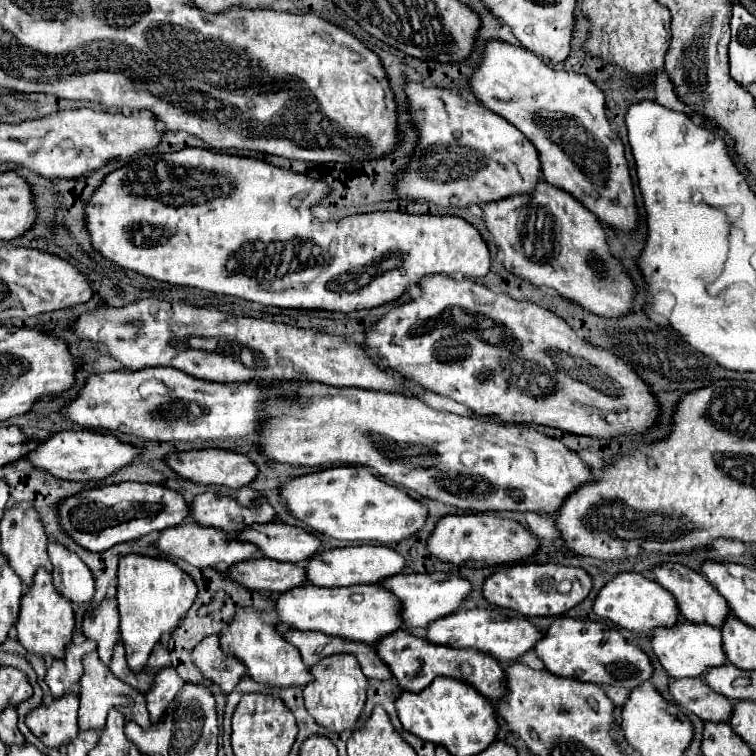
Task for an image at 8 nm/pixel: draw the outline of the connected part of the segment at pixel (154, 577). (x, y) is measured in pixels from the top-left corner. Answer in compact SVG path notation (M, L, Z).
M124 555L118 565L118 611L120 611L120 639L126 649L130 671L140 673L152 649L166 635L172 635L182 617L196 599L194 581L166 559L152 559L142 555Z

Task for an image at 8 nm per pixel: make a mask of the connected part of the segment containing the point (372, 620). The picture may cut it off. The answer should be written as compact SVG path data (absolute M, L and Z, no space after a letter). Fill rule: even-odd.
M302 585L280 593L276 599L276 613L280 623L288 623L294 629L302 631L320 631L332 637L344 637L350 641L376 643L380 637L402 629L400 605L390 595L390 591L380 589L378 585L354 585L354 587L314 587Z

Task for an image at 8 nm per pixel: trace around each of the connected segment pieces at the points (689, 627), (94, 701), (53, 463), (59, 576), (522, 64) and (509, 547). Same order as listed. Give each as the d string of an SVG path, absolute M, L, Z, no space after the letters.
M678 621L678 625L674 625L672 629L654 629L650 645L666 673L674 679L700 677L708 667L726 663L720 629L712 625L694 625L690 621Z
M90 653L84 657L84 677L80 683L80 713L78 713L78 727L80 729L92 729L96 733L102 733L102 729L106 729L106 711L110 709L118 709L126 721L134 721L138 723L142 729L148 729L150 717L148 717L148 709L146 709L146 699L142 693L138 693L136 689L132 689L130 685L122 683L120 679L116 679L108 667L104 667L98 659L98 653Z
M60 431L50 435L46 441L38 443L34 451L30 451L24 459L30 461L38 469L46 469L58 479L74 479L74 481L100 481L112 475L116 469L128 465L138 457L138 449L126 443L120 443L112 435L92 433L92 431Z
M58 543L48 545L48 555L54 565L52 577L56 591L78 607L88 607L94 597L94 577L82 559Z
M490 39L484 43L480 61L474 67L474 73L468 77L468 91L484 107L488 107L496 115L512 123L516 129L520 129L524 137L538 149L544 181L548 181L558 189L568 191L586 209L590 209L604 225L610 225L620 231L632 231L636 227L638 213L636 213L636 201L632 191L632 179L624 159L624 145L620 137L612 131L604 115L602 91L592 81L588 81L586 75L554 71L528 49L506 41Z
M466 513L466 515L444 515L438 519L434 531L426 541L428 553L440 561L464 567L490 567L496 563L512 563L532 555L538 541L518 521L500 519L488 513Z

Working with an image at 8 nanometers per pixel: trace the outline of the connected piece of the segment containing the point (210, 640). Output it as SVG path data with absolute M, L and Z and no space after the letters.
M210 635L198 647L194 647L194 665L198 665L200 673L216 683L224 695L232 693L246 671L238 659L226 657L220 651L218 635Z

